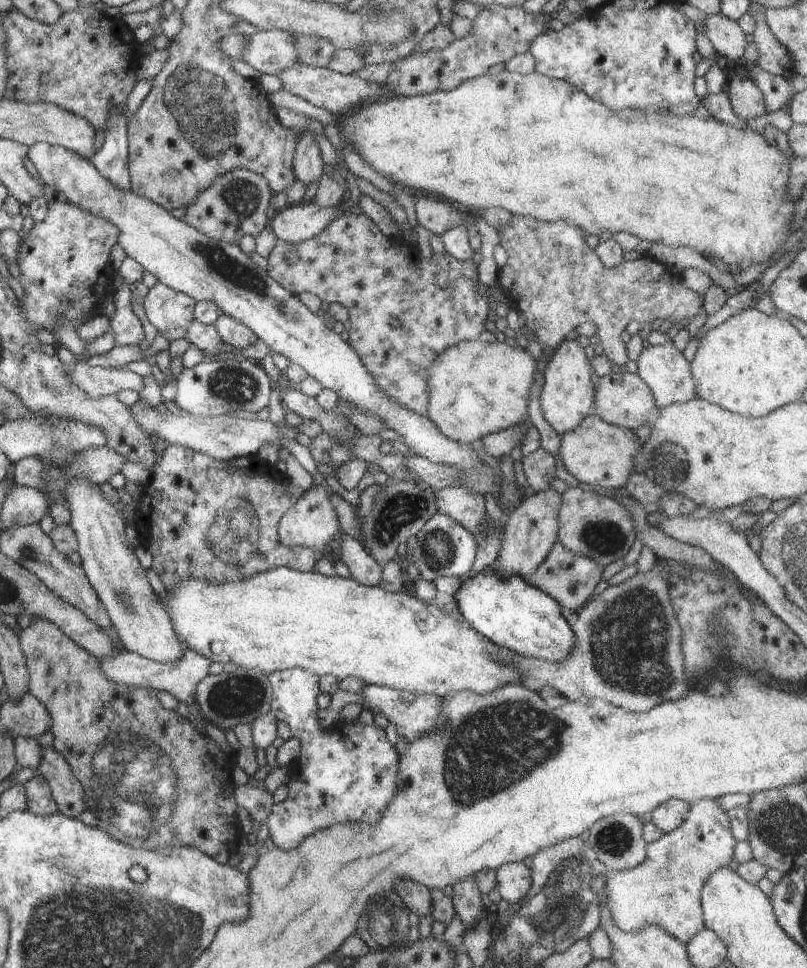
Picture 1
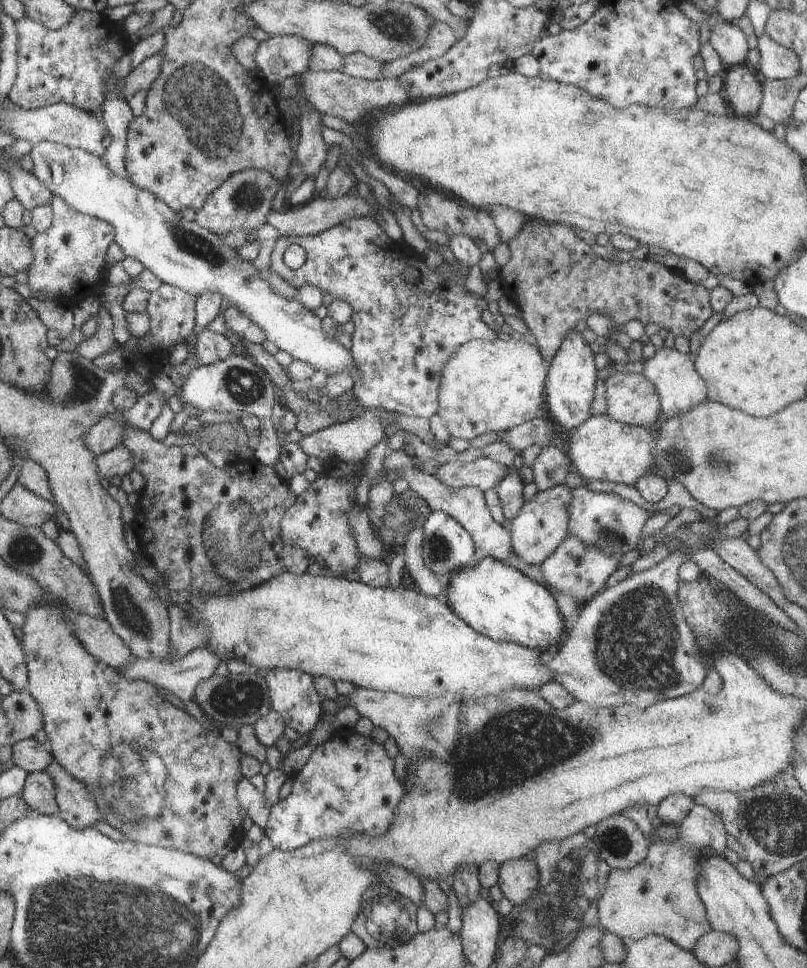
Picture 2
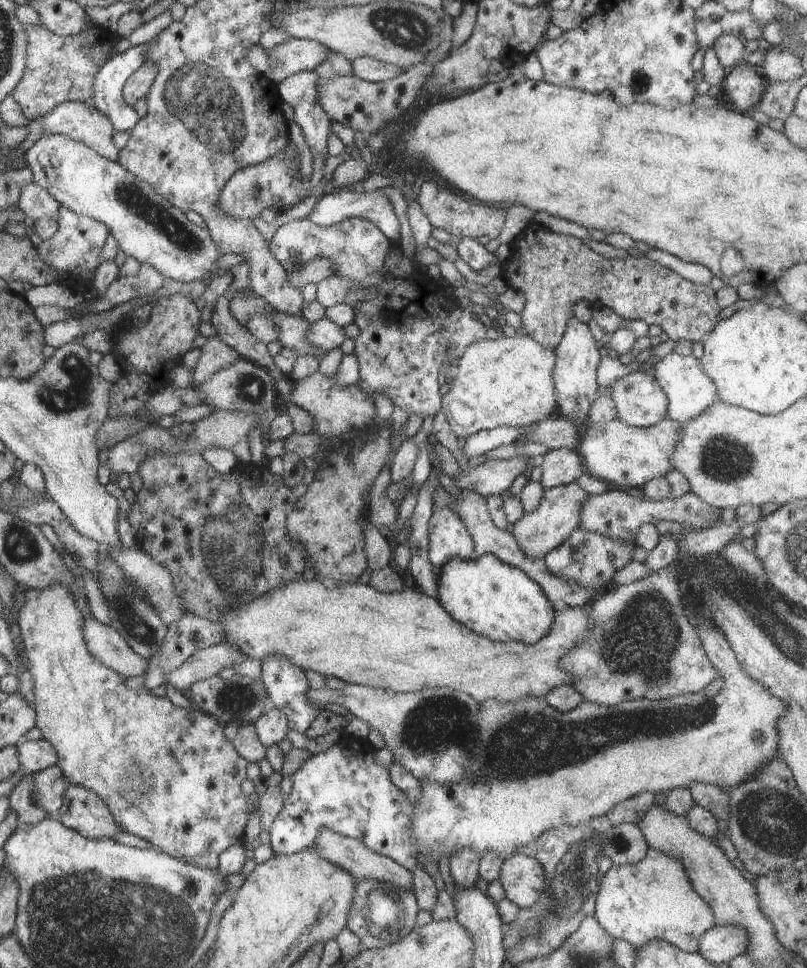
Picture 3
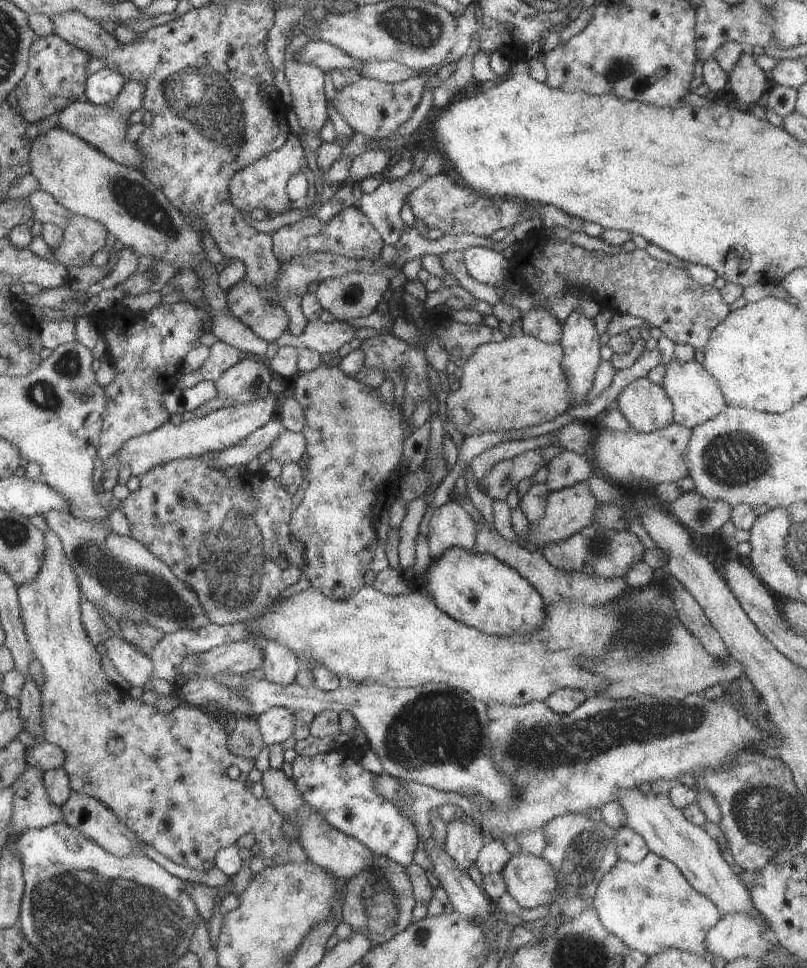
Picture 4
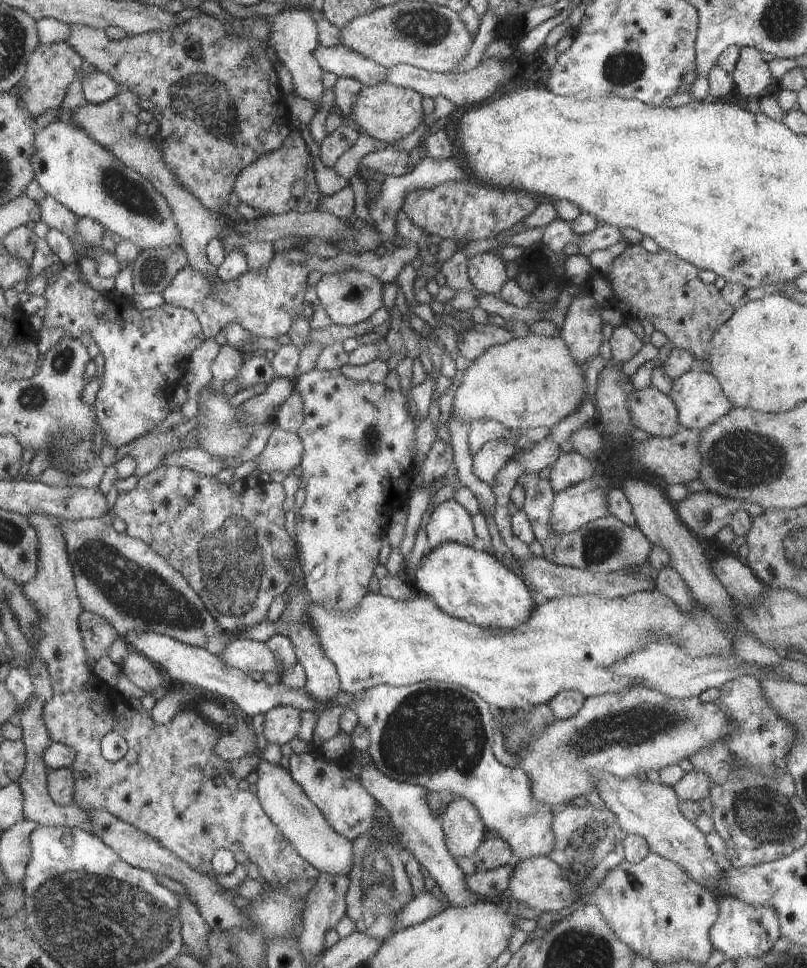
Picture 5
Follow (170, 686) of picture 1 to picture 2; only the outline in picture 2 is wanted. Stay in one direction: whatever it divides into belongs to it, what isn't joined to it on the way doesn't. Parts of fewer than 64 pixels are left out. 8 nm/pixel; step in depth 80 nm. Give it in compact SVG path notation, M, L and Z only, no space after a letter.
M204 647L192 650L189 655L176 662L160 661L156 658L148 660L132 658L129 665L121 671L118 670L118 672L129 681L146 681L156 688L166 689L185 704L192 700L194 689L198 686L198 683L214 675L214 670L222 661L224 660L215 652L212 652L208 647Z

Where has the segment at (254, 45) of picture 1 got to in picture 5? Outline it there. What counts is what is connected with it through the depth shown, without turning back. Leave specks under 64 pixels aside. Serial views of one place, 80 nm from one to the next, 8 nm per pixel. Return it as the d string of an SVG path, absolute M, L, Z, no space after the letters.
M318 44L312 54L322 71L334 73L337 77L354 78L363 86L374 86L380 82L387 82L386 69L376 62L352 52L346 46L338 45L324 48Z

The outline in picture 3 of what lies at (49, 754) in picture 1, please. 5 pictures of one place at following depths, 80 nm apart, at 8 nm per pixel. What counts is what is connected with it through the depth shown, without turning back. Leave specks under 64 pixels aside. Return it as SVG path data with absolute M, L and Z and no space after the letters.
M66 784L57 818L86 838L111 839L122 830L101 798L90 788L76 784Z

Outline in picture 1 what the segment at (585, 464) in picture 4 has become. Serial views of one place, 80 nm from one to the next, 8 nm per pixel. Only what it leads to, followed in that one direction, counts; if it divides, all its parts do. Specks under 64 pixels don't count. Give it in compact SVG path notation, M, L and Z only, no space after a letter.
M542 447L522 458L524 474L528 484L535 491L550 489L556 478L556 460L549 451Z

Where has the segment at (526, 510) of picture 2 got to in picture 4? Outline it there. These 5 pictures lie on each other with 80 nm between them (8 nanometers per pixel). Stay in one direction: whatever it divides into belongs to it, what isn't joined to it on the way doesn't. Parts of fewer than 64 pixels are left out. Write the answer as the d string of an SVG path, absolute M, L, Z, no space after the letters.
M586 481L569 488L552 491L546 499L544 516L539 520L538 524L529 524L530 535L527 541L537 548L536 551L541 551L548 544L556 544L556 542L568 540L582 528L590 525L590 522L594 520L594 514L596 514L598 506L599 502L594 497Z

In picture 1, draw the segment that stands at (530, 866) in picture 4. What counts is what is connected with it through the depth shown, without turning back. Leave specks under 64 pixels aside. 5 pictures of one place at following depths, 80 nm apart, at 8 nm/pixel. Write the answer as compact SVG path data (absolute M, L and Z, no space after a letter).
M506 863L496 869L496 890L508 903L517 903L532 886L531 868L525 863Z

